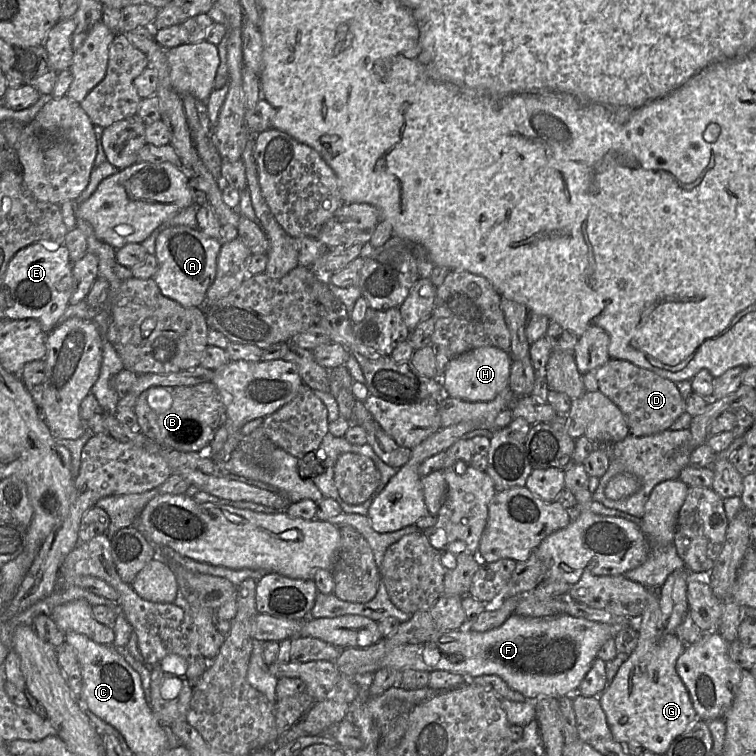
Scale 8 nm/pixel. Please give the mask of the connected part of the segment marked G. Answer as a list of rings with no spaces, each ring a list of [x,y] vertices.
[[[653,588],[647,589],[647,606],[633,625],[638,632],[638,644],[598,698],[616,741],[640,744],[645,750],[663,755],[671,742],[697,721],[698,716],[676,671],[677,659],[686,645],[674,633],[662,633],[660,597]]]

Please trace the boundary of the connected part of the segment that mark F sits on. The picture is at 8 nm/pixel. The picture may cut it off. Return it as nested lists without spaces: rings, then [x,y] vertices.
[[[512,614],[500,627],[487,632],[476,632],[466,626],[460,630],[433,635],[429,641],[424,643],[398,646],[381,660],[381,668],[393,668],[402,672],[404,670],[427,673],[447,671],[460,674],[464,679],[484,675],[497,676],[532,703],[543,698],[559,699],[577,693],[601,647],[609,639],[614,639],[625,627],[630,626],[604,624],[568,614],[541,618]]]

